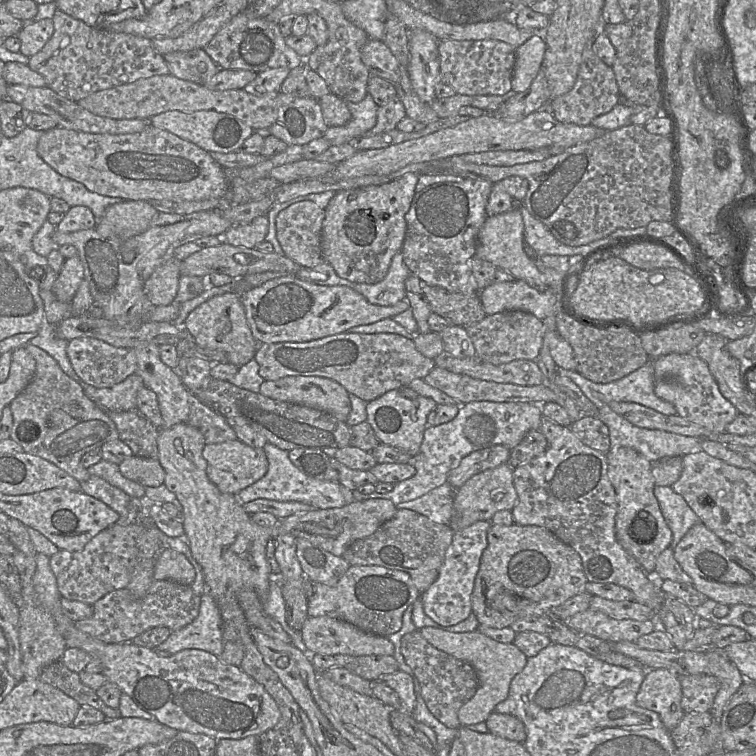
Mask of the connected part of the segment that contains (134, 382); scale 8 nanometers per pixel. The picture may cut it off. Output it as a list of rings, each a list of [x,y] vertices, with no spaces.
[[[134,373],[110,388],[83,385],[83,390],[96,405],[110,412],[136,409],[136,396],[142,387],[145,387],[142,378]]]

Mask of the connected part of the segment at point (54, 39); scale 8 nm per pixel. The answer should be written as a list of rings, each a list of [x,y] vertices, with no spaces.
[[[59,9],[52,22],[53,35],[38,53],[29,58],[28,67],[43,76],[46,87],[69,100],[77,102],[100,90],[170,73],[167,62],[153,48],[151,39],[93,28]]]

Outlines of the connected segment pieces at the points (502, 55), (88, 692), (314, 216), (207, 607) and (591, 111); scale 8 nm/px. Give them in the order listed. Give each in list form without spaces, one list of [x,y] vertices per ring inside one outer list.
[[[492,39],[439,41],[441,82],[451,86],[457,94],[503,95],[511,90],[511,79],[516,62],[516,48]]]
[[[61,660],[45,667],[39,679],[63,691],[80,705],[89,705],[100,710],[106,716],[106,719],[118,719],[121,717],[119,708],[107,706],[99,698],[96,691],[84,685],[78,673],[68,669]]]
[[[300,201],[276,217],[276,237],[283,253],[300,267],[314,268],[322,260],[321,236],[325,210],[312,201]]]
[[[207,592],[201,595],[199,613],[197,617],[185,627],[172,631],[171,634],[155,649],[166,650],[170,654],[185,649],[201,649],[219,656],[223,652],[223,636],[221,628],[221,615],[214,599]]]
[[[590,40],[583,50],[577,78],[572,89],[552,99],[546,107],[559,122],[581,126],[591,125],[594,118],[608,113],[619,103],[620,92],[614,71],[596,55],[593,43],[594,40]]]

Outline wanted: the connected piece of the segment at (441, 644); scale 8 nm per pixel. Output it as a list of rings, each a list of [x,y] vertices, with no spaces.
[[[435,627],[419,629],[422,636],[434,647],[457,659],[468,662],[479,678],[479,687],[474,696],[458,711],[461,726],[485,722],[495,707],[508,697],[511,680],[527,663],[527,657],[512,643],[500,643],[475,630],[472,632],[449,632]]]

